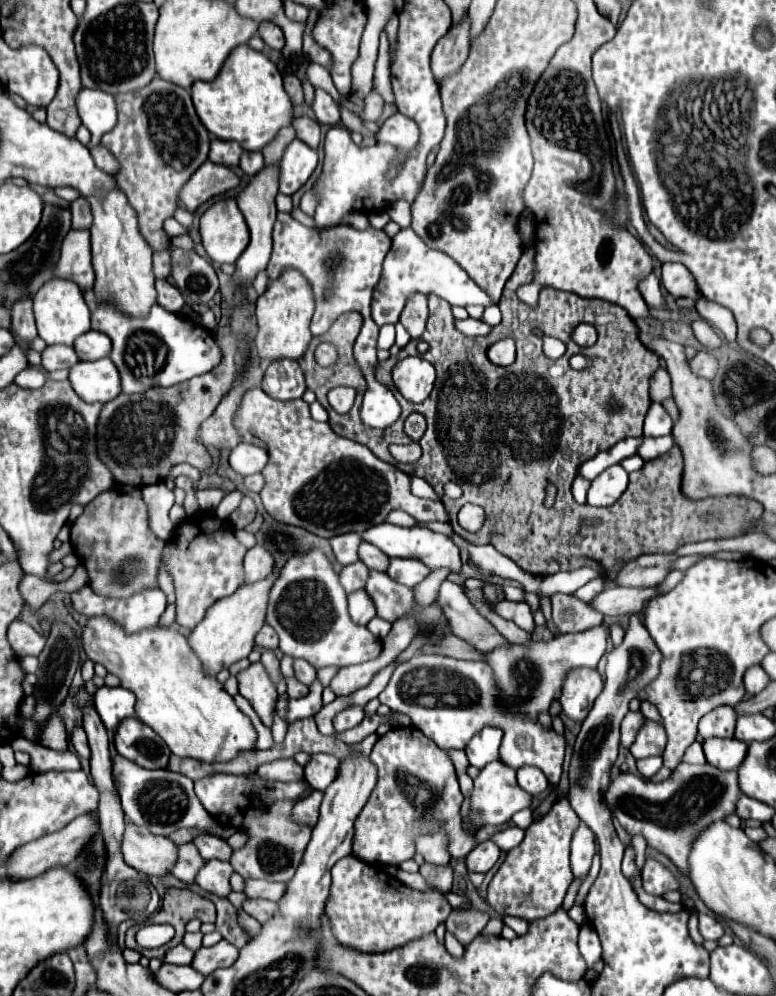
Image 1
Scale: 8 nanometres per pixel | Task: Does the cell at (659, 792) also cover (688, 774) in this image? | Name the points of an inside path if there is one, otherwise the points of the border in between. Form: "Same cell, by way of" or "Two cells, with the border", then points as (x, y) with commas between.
Same cell, by way of (674, 786)

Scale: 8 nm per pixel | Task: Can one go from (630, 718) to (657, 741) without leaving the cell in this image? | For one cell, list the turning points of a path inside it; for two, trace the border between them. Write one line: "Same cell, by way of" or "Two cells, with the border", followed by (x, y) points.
Two cells, with the border (629, 749), (631, 748), (631, 745), (633, 745), (633, 743), (635, 742), (639, 729), (643, 726), (644, 718)

